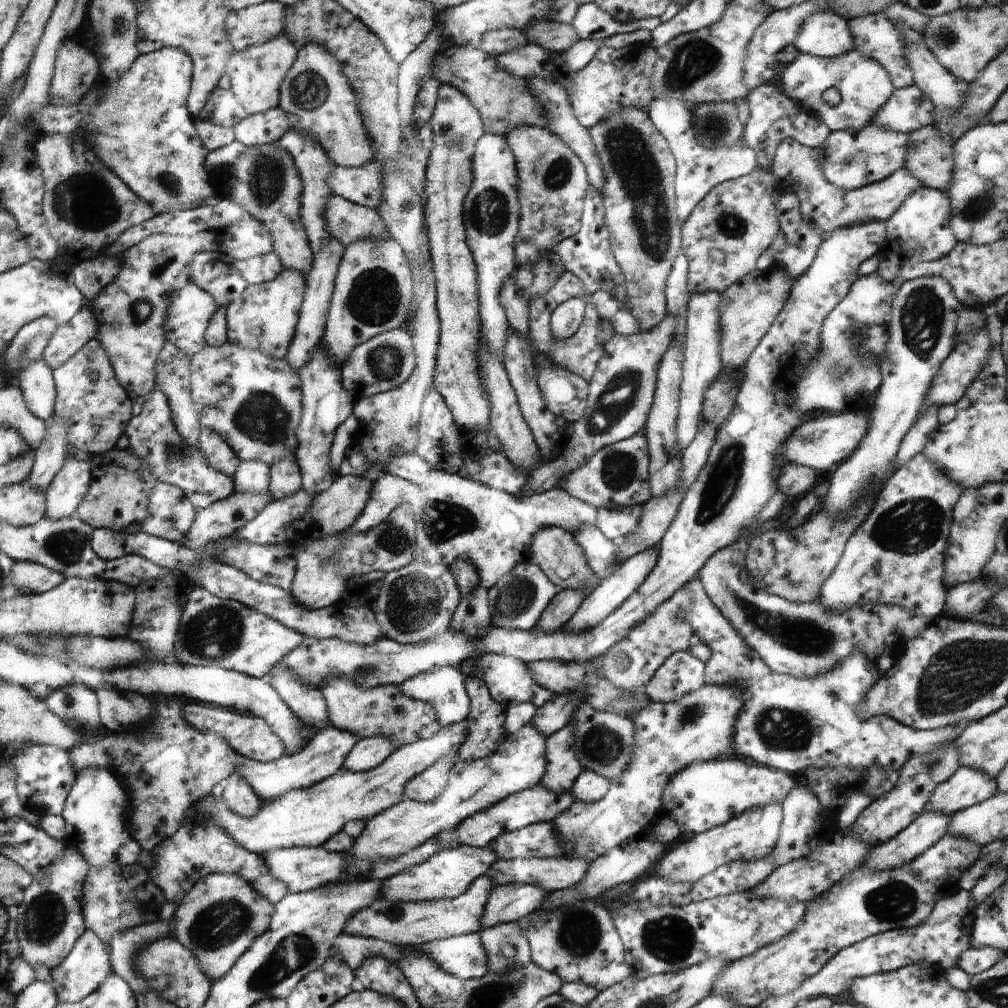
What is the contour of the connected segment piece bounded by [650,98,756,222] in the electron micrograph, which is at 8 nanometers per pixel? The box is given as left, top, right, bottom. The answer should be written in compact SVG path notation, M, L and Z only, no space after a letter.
M670 98L660 100L652 104L650 116L654 116L654 124L666 140L670 140L670 148L674 148L674 156L678 156L678 216L682 216L682 222L688 220L690 212L696 204L700 205L702 200L708 196L716 184L724 182L726 178L738 178L744 174L750 174L756 168L756 154L744 144L738 142L730 148L718 148L710 150L700 146L696 142L694 132L693 112L685 107L685 102Z

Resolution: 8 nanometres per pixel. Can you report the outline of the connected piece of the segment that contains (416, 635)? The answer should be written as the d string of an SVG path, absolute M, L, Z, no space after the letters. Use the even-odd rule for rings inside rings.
M414 559L408 566L386 574L382 596L376 600L378 624L382 624L386 638L398 640L402 644L420 644L422 640L446 634L462 597L457 579L446 565L431 565Z

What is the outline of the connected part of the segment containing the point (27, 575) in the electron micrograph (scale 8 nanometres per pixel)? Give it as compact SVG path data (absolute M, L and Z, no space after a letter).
M32 561L18 562L18 568L14 568L14 574L16 574L16 584L20 588L26 588L28 594L48 592L54 586L64 584L64 580L66 580L64 574Z

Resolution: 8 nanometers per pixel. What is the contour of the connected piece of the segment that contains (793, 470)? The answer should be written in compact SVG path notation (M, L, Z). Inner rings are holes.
M781 462L779 485L780 482L782 492L786 496L798 498L808 494L816 486L816 472L808 466Z

